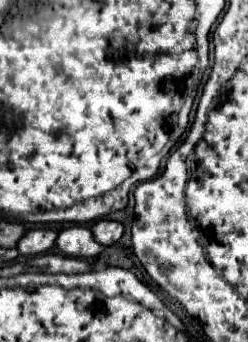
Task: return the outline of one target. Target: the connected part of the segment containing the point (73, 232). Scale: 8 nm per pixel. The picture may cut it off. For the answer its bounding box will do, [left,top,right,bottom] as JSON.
[57,226,103,258]

